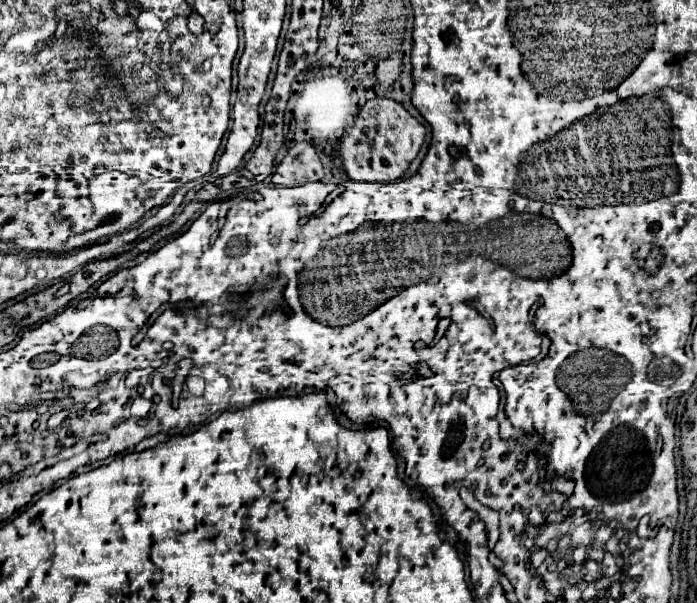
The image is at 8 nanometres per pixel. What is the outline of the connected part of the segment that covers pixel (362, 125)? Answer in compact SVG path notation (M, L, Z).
M380 97L368 101L354 123L344 131L340 157L346 175L354 181L394 181L400 179L416 159L426 137L426 127L416 121L400 103Z

